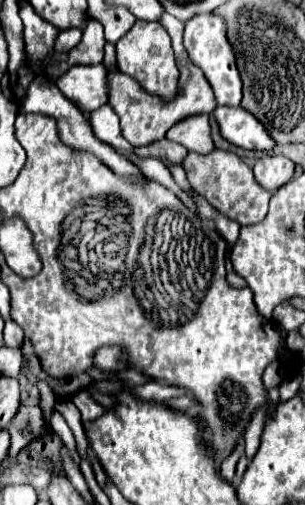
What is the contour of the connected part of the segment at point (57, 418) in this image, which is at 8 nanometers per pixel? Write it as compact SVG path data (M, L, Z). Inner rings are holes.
M54 411L52 415L51 426L55 434L59 436L61 440L65 443L69 454L75 464L79 466L81 459L78 455L78 452L76 451L77 449L74 435L66 421L58 411Z

